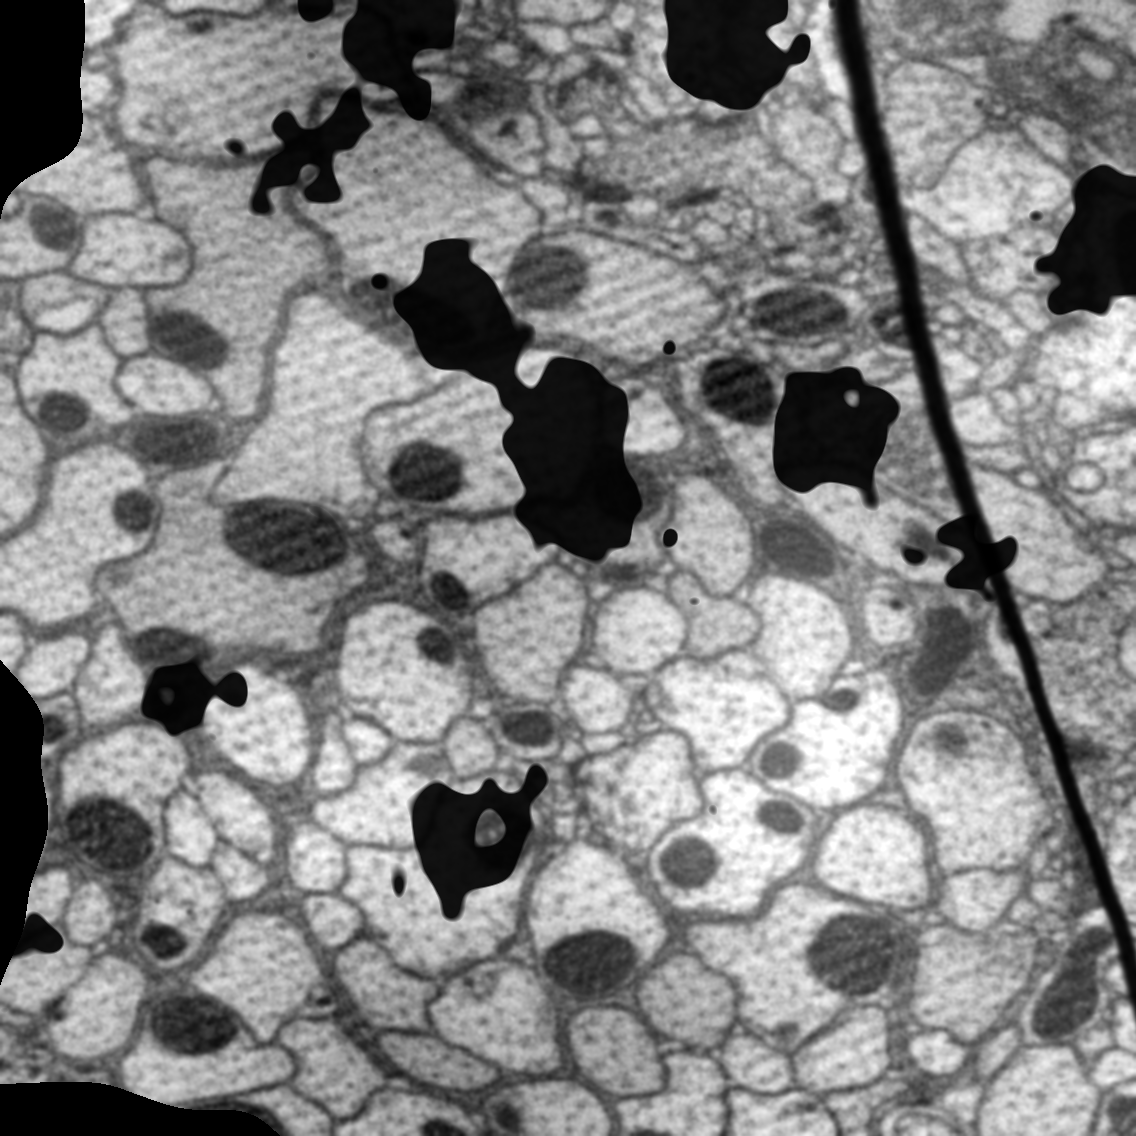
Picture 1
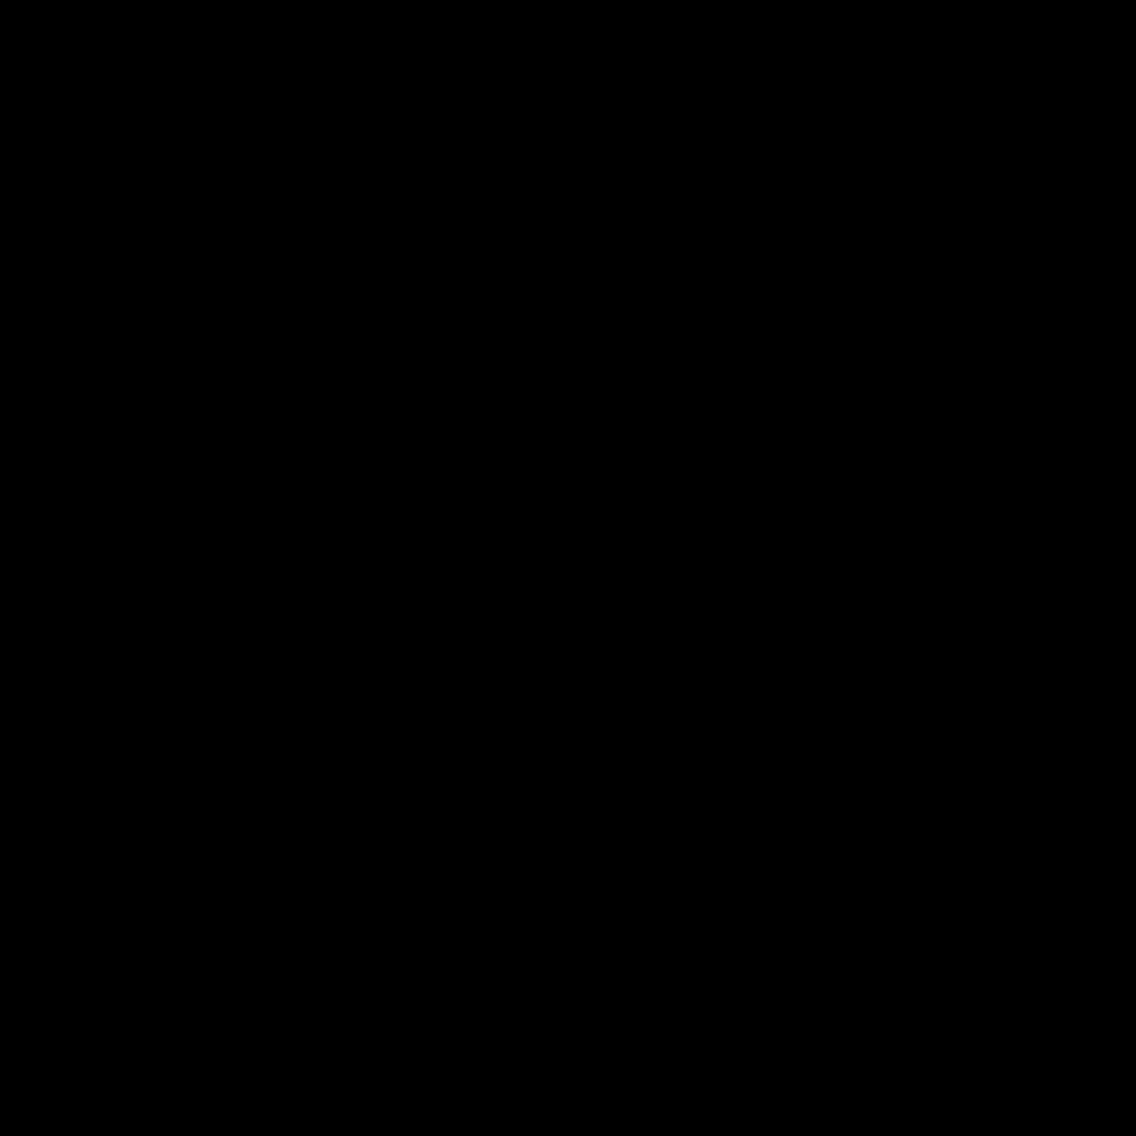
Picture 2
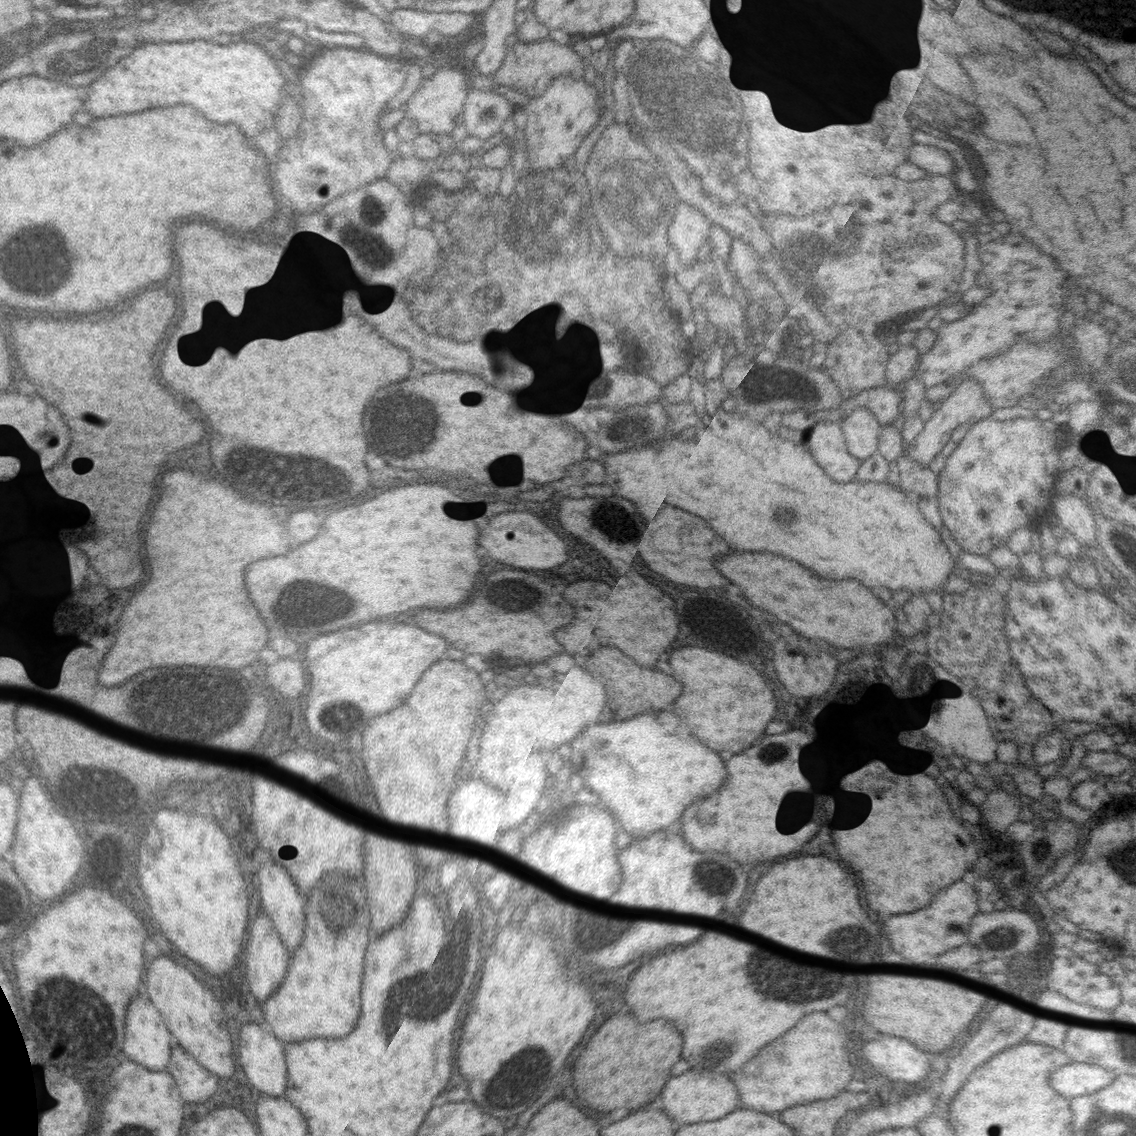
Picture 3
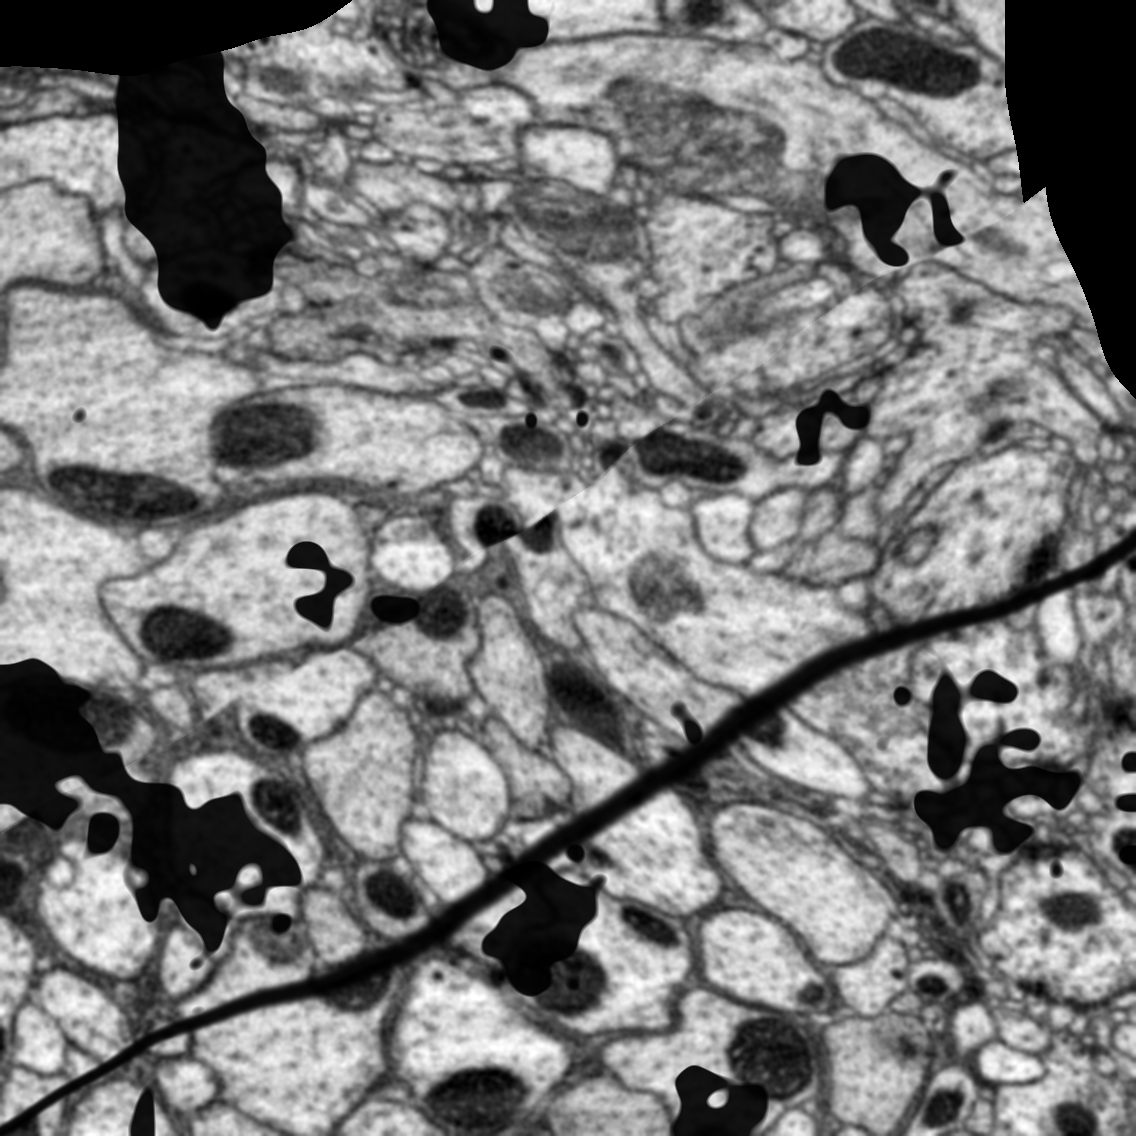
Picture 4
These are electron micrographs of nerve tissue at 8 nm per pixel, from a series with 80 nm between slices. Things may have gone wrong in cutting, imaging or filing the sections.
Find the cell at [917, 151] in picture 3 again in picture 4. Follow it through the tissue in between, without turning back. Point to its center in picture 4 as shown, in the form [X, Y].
[804, 246]

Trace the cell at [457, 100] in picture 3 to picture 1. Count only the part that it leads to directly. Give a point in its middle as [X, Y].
[557, 0]

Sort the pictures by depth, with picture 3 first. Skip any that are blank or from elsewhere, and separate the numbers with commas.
3, 4, 1

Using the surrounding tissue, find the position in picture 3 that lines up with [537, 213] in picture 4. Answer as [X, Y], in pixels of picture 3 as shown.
[647, 79]

